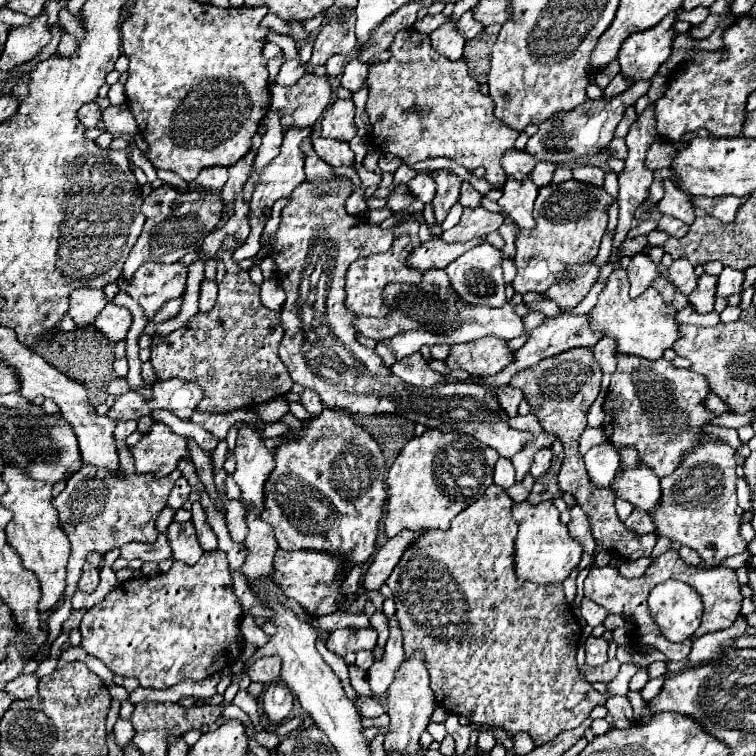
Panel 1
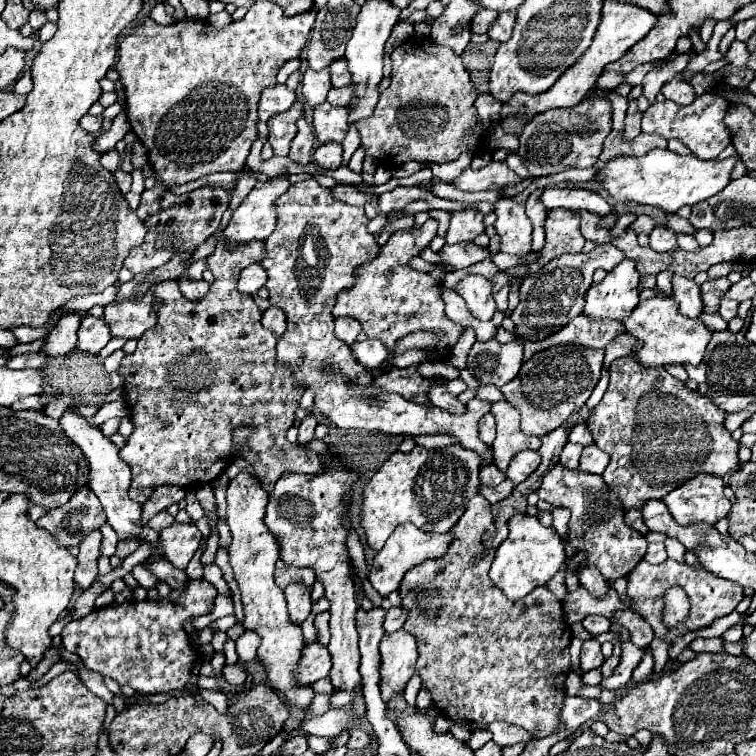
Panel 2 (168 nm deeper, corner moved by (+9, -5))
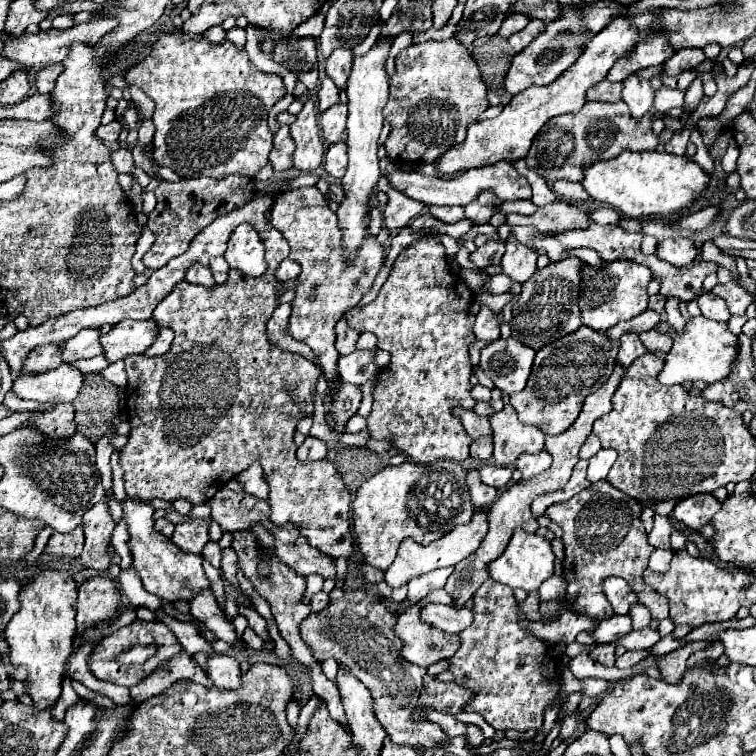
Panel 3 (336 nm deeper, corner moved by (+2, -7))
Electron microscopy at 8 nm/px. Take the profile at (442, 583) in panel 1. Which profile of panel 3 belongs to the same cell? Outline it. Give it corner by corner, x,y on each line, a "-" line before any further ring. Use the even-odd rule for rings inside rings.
488,579
474,597
474,623
460,633
462,645
458,653
448,659
456,683
476,693
466,711
480,713
494,729
540,729
544,707
558,695
562,665
550,655
552,645
524,633
518,625
518,613
524,613
532,621
552,621
552,617
542,617
538,607
538,591
528,593
528,599
518,605
510,587

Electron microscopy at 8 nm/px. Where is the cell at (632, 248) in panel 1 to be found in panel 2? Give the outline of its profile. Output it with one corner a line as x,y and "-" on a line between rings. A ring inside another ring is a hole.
613,243
597,245
591,253
577,253
577,255
561,255
541,267
535,275
527,277
525,283
519,287
519,305
511,313
511,319
515,323
515,335
517,339
545,339
547,335
559,331
565,327
575,315
583,311
583,299
587,293
587,287
591,285
591,277
595,269
611,271
621,259
623,251
619,251

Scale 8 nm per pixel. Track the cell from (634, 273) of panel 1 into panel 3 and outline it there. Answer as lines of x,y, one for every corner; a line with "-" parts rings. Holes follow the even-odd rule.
612,261
608,263
608,267
604,269
594,269
592,265
584,265
582,267
582,293
578,299
578,307
580,307
580,317
582,323
594,331
606,331
610,327
614,327
618,321
628,321
640,313
644,313
648,309
648,283
652,279
652,273
646,265
634,263
634,261

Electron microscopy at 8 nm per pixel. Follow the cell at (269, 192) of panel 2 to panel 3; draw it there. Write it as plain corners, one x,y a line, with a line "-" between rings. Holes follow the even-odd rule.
248,223
234,229
224,259
230,269
240,269
250,277
260,277
268,269
264,261
264,243

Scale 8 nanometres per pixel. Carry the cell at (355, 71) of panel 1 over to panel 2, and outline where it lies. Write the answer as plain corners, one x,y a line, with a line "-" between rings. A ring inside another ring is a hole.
337,59
335,63
331,63
329,69
331,69
331,83
333,83
333,87
351,85
351,73
347,71
347,63
343,63
343,59

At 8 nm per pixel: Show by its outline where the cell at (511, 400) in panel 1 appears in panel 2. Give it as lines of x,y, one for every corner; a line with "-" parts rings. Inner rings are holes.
491,411
485,413
483,419
479,421
479,433
487,445
493,443
493,439
495,439
495,415
491,415

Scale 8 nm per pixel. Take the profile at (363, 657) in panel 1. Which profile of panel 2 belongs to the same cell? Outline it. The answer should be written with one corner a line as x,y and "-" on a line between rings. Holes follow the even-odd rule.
335,690
330,694
318,694
315,696
313,703
311,704
311,709
306,712
306,718
310,719
312,717
321,716
326,713
330,708
330,699

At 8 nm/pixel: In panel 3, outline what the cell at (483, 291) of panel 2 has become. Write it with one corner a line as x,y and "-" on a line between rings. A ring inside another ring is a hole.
480,307
480,313
476,315
474,335
476,335
478,341
486,341
486,343
492,343
492,341
500,339
498,317
496,317
496,313
490,311
488,307

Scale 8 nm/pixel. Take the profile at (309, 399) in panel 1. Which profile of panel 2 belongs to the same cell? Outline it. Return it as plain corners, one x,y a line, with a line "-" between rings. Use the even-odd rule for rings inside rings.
309,415
309,417
305,417
305,419
301,421
301,425
299,425
299,441
297,441
299,445
305,445
305,443
309,443
309,441
313,439
315,425
317,425
315,415

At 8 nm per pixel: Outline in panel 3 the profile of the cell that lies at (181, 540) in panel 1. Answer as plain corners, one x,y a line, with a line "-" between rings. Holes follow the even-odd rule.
190,519
174,527
172,543
176,543
184,553
200,555
202,547
208,543
210,519

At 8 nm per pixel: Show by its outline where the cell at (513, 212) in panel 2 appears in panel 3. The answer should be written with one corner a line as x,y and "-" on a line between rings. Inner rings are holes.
510,235
510,239
506,241
506,253
500,261
500,267
502,273
508,275
512,281
526,283
536,271
536,259
538,255
530,247
524,247
520,241
516,241
514,235

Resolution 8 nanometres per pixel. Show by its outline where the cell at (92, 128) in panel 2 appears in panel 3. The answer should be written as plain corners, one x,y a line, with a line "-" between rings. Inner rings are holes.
112,121
110,125
100,125
100,127
96,129
96,135
98,135
98,139
102,139
104,143
114,143
114,141
118,139
120,131
122,131
122,125
120,125
118,121

